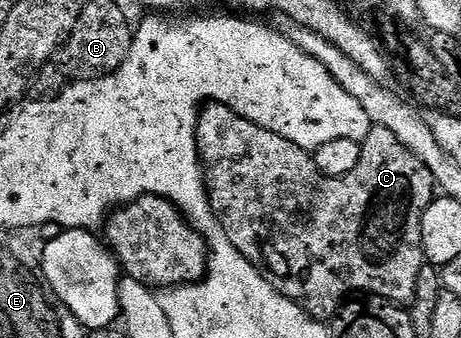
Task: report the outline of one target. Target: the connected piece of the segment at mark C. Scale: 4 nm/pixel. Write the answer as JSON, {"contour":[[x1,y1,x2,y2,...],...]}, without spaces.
{"contour":[[207,103,197,112,197,152,201,158,201,172,205,174,205,187,209,191,211,209,231,245,259,269,259,273,274,289,283,293,291,301,298,305,318,321,329,321,341,310,343,304,350,298,352,291,365,291,366,296,378,299,388,299,389,302,398,305,409,305,416,296,416,281,419,279,420,270,427,266,423,247,423,215,424,211,432,205,435,198,435,184,431,173,412,153,398,143,397,138,387,129,376,125,370,126,367,137,361,143,361,156,359,165,351,169,343,177,327,177,319,173,312,154,305,151,299,145,287,141,279,133,271,133,271,129,263,129,235,113,227,105,222,103]]}

